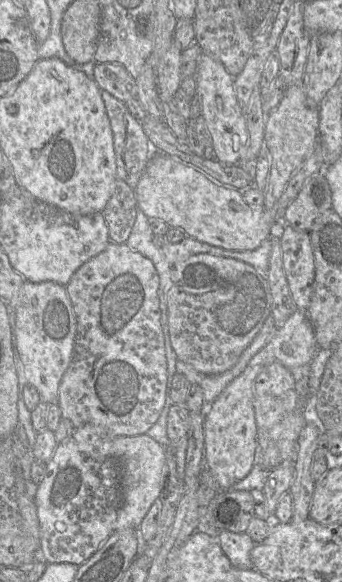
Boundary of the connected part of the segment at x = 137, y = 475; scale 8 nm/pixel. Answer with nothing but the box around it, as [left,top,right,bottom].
[112,434,168,531]

